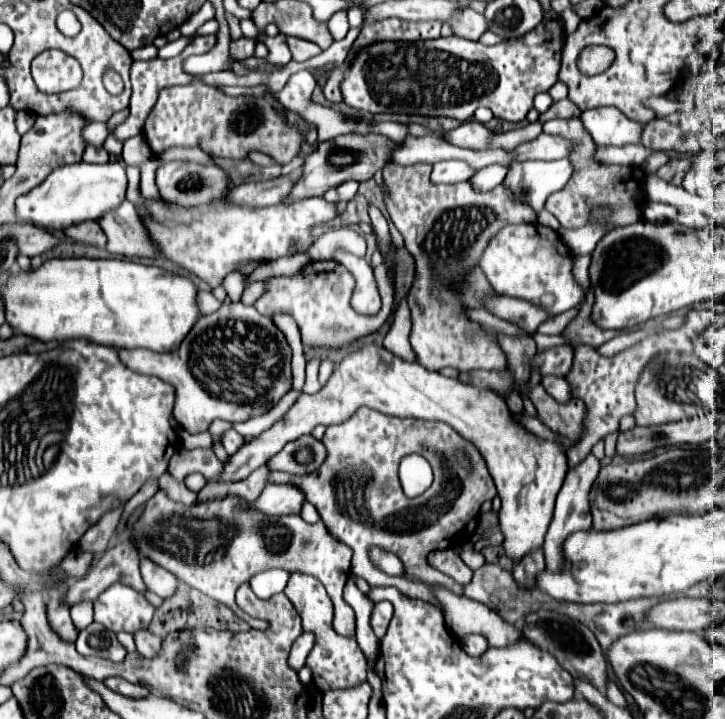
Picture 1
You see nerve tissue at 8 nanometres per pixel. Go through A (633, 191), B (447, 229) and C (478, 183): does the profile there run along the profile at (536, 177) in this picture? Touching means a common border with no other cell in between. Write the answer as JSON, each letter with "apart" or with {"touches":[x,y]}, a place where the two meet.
{"A":{"touches":[564,185]},"B":{"touches":[526,202]},"C":{"touches":[506,174]}}

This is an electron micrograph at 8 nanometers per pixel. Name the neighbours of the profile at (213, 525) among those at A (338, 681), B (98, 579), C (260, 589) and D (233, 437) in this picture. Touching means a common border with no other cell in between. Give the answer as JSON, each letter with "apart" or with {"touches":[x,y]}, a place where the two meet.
{"A":{"touches":[341,634]},"B":{"touches":[133,546]},"C":{"touches":[272,567]},"D":"apart"}

